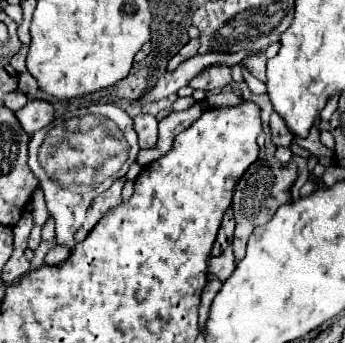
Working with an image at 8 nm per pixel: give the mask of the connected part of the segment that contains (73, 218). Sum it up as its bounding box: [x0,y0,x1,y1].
[28,128,112,250]

